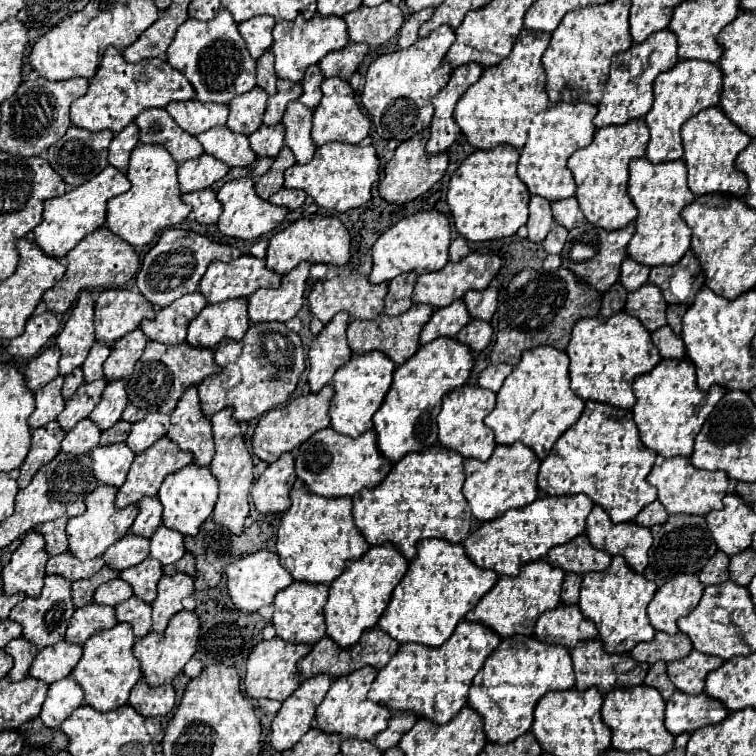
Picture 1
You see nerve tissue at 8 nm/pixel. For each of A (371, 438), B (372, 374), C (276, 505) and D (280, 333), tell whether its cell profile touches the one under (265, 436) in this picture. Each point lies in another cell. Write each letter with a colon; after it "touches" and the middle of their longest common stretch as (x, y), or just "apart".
A: touches (312, 434)
B: touches (328, 404)
C: touches (279, 456)
D: touches (271, 409)

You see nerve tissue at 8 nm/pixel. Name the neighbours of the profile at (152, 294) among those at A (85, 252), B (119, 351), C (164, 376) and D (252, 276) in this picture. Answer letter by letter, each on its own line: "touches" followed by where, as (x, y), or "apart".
A: touches (138, 268)
B: apart
C: apart
D: touches (207, 269)

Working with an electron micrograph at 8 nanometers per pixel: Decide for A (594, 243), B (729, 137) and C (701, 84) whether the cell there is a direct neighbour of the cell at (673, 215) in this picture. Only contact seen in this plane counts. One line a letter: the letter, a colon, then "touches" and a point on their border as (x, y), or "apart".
A: touches (631, 239)
B: touches (686, 178)
C: touches (661, 162)

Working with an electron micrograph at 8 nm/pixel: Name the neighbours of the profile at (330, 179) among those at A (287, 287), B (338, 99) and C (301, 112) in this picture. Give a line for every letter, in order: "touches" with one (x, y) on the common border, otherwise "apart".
A: apart
B: touches (338, 140)
C: touches (310, 160)

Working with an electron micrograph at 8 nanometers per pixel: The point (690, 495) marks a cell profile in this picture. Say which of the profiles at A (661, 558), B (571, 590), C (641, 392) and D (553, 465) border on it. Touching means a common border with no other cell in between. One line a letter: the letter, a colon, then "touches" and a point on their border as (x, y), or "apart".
A: touches (687, 513)
B: apart
C: touches (674, 456)
D: touches (649, 482)

